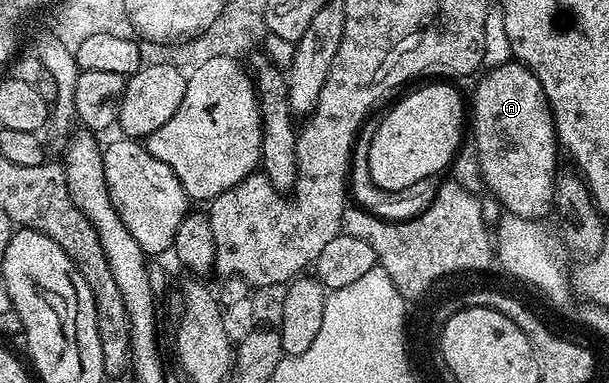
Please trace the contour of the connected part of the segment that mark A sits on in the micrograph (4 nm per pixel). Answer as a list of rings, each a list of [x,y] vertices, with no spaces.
[[[511,59],[505,65],[494,65],[488,72],[473,93],[473,109],[471,105],[473,141],[477,144],[477,157],[481,160],[481,173],[485,176],[485,185],[505,207],[511,206],[513,213],[545,219],[554,208],[554,186],[559,176],[557,128],[553,125],[553,112],[549,109],[547,95],[543,95],[539,79],[535,79],[532,71],[516,59]]]

